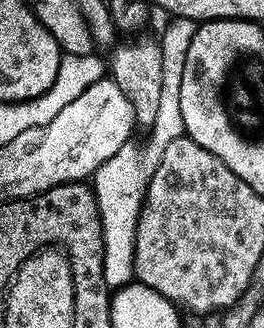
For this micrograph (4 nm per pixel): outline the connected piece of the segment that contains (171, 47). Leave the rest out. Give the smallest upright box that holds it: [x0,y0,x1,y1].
[91,17,198,290]

